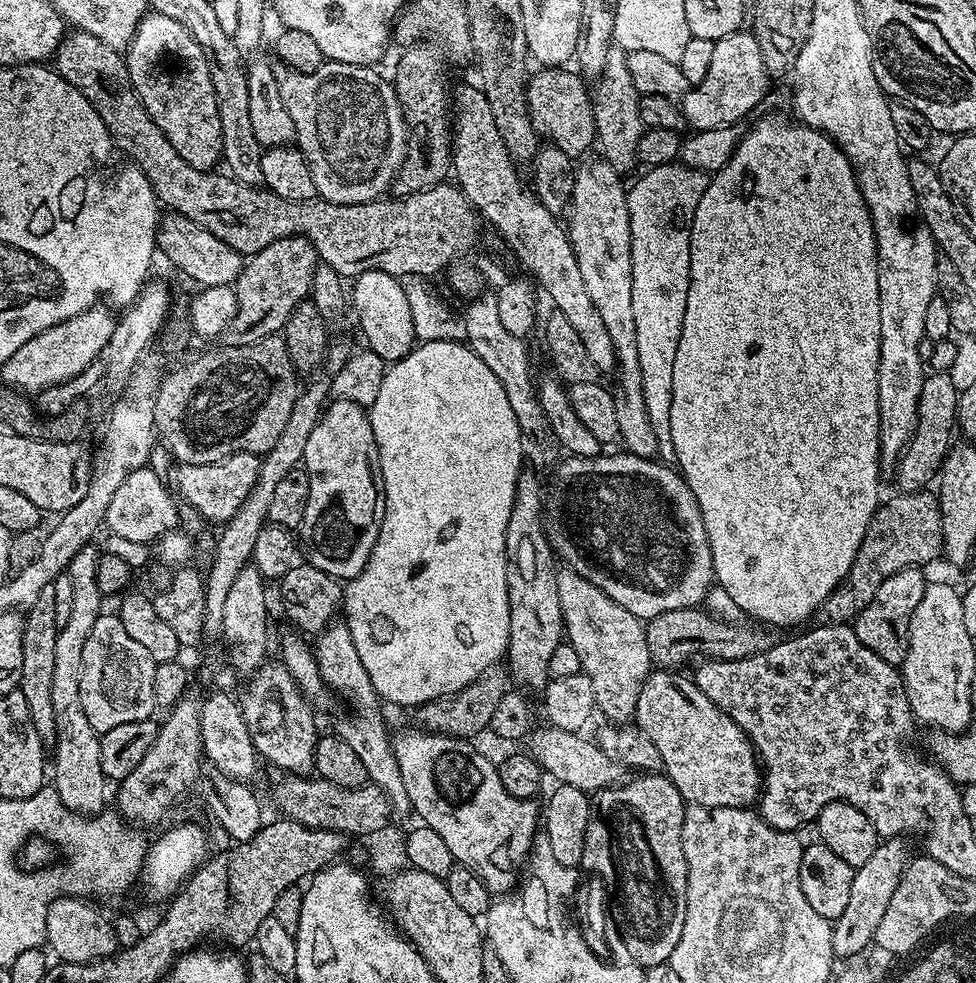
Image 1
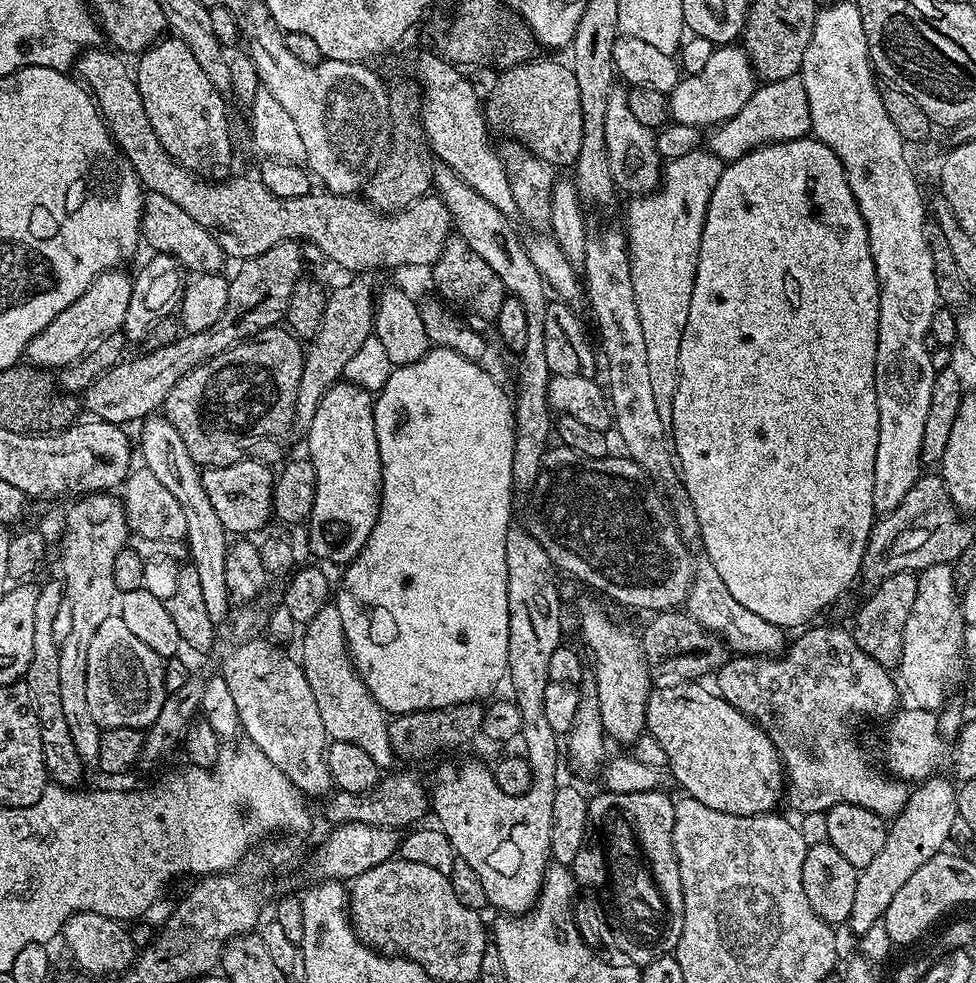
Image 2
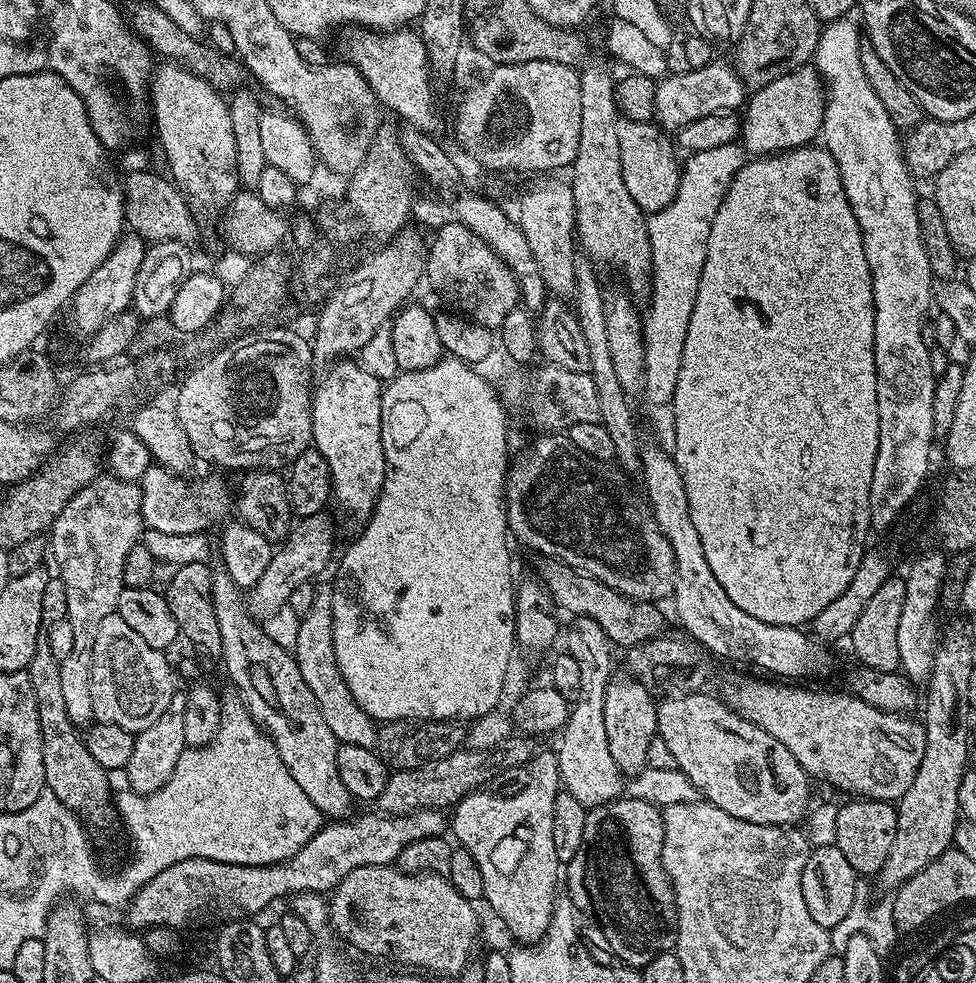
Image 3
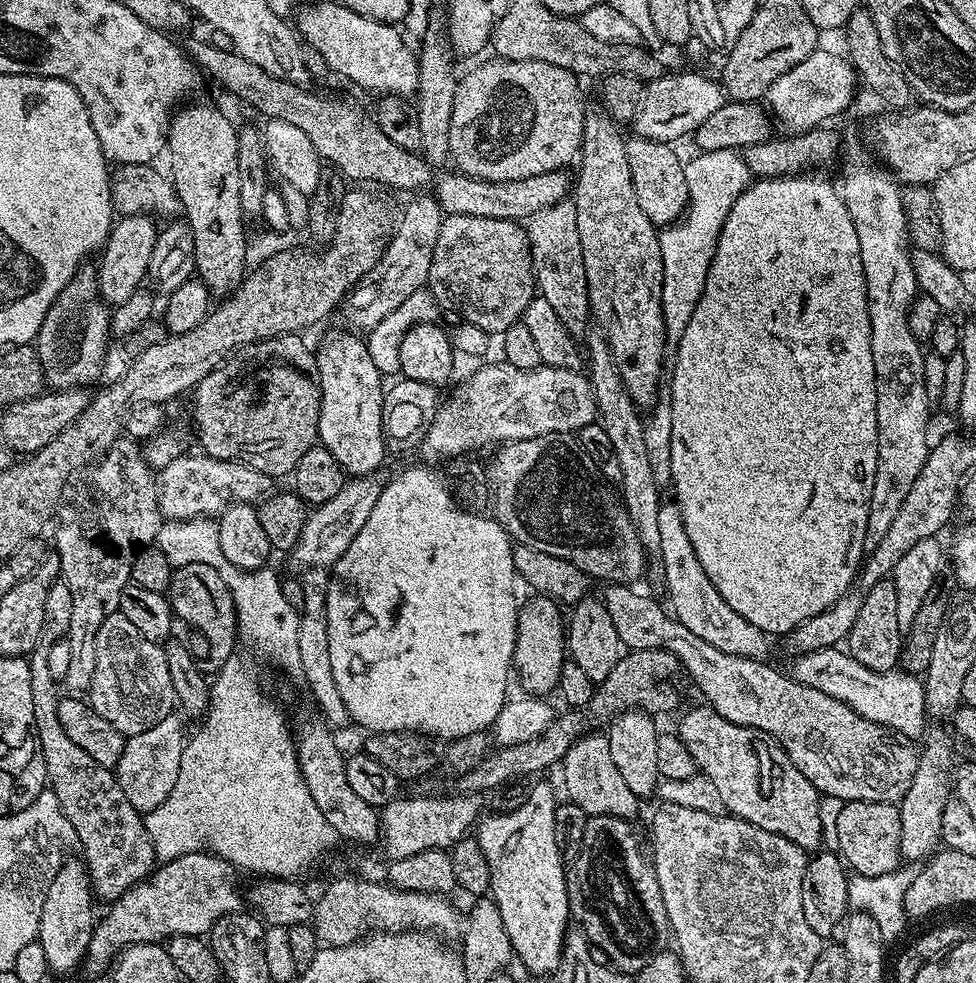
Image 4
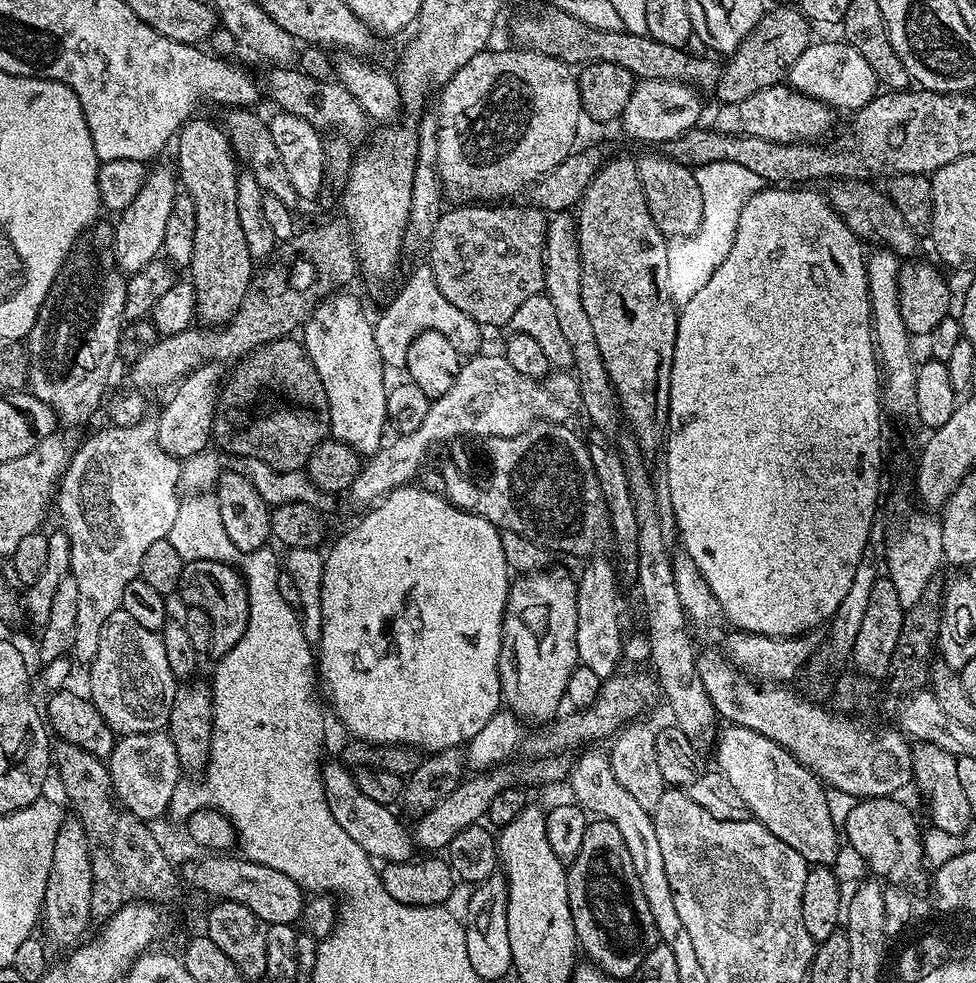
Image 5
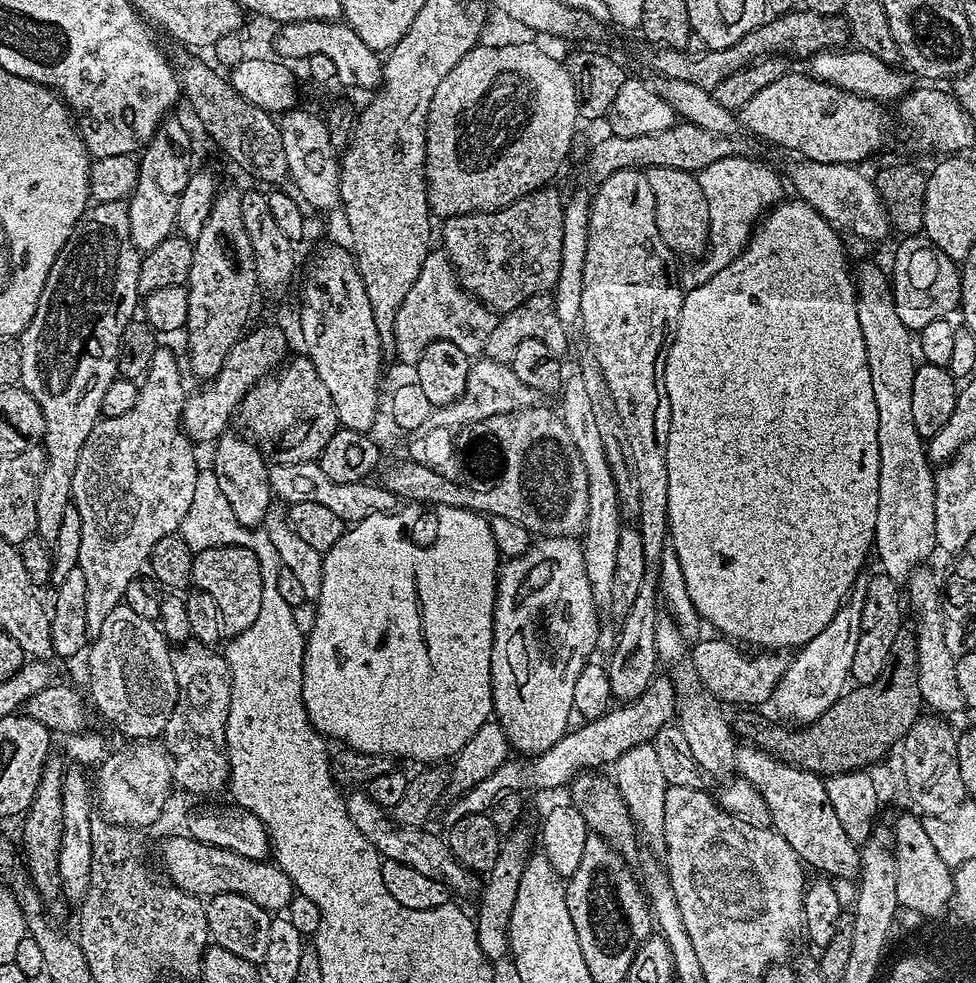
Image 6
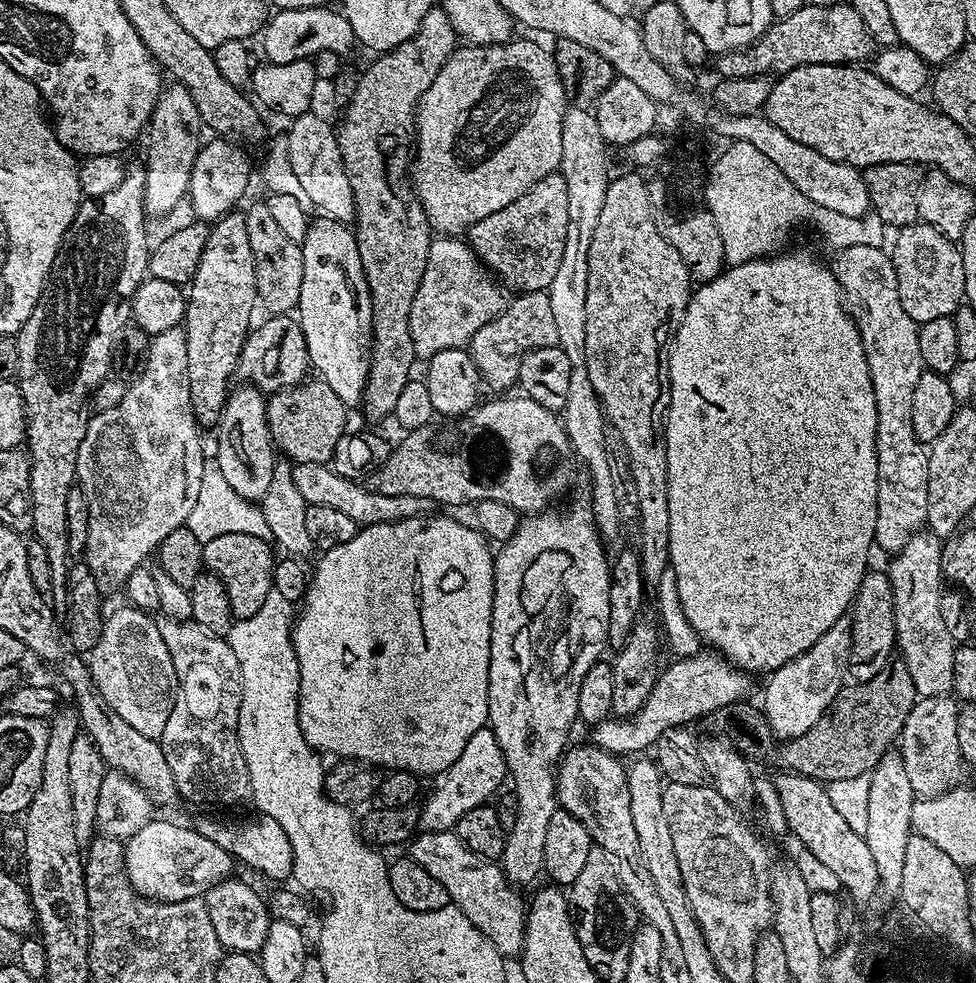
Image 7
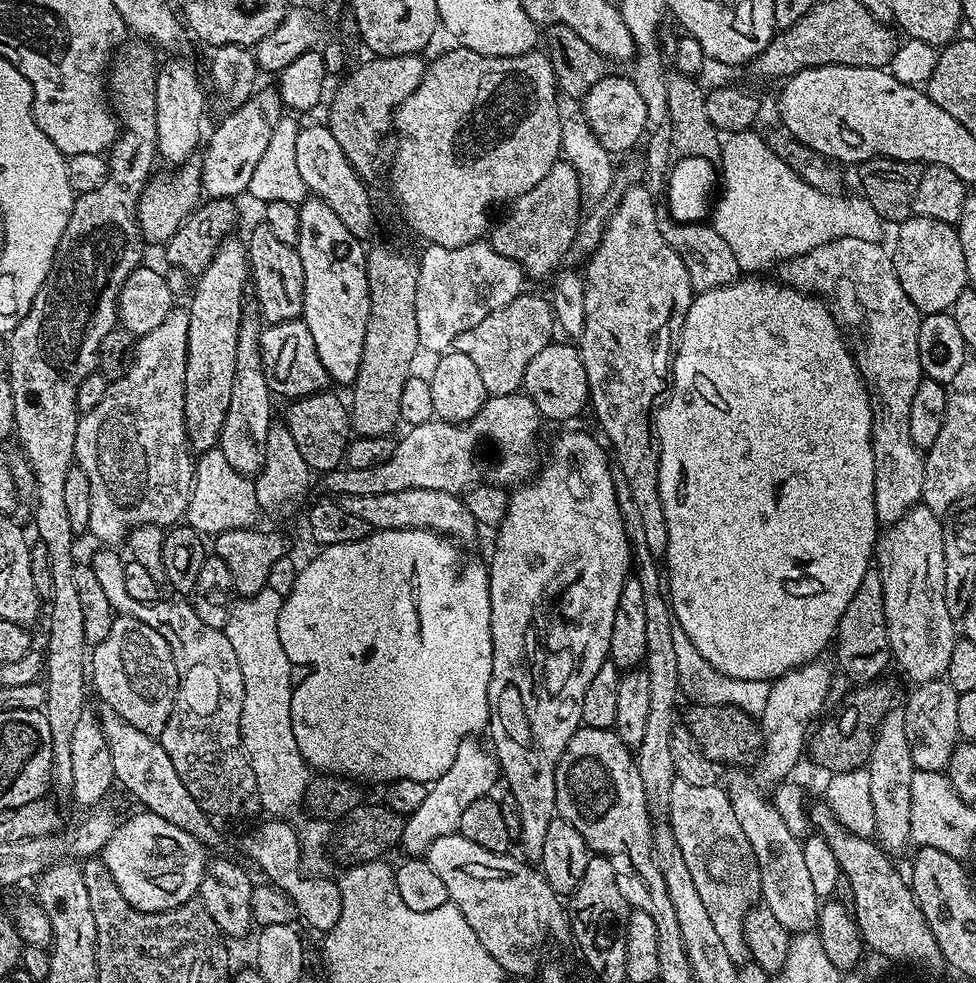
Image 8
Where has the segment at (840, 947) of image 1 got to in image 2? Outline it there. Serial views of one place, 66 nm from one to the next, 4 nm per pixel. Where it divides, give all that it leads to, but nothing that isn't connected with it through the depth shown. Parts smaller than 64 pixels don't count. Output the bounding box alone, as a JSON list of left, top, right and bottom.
[847,774,958,934]

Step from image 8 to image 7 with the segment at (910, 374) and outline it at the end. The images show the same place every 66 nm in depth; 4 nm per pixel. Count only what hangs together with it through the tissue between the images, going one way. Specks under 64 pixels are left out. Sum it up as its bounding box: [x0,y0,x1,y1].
[830,246,929,554]

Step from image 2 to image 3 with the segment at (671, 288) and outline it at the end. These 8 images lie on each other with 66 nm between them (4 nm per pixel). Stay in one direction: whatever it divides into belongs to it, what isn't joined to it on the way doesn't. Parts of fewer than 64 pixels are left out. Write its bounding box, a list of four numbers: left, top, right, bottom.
[642,143,746,454]

